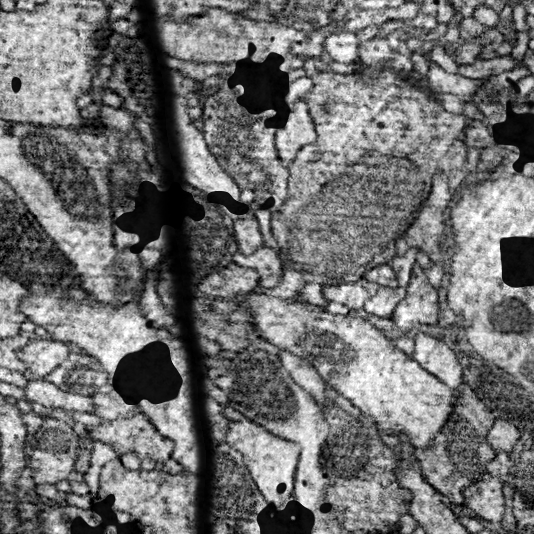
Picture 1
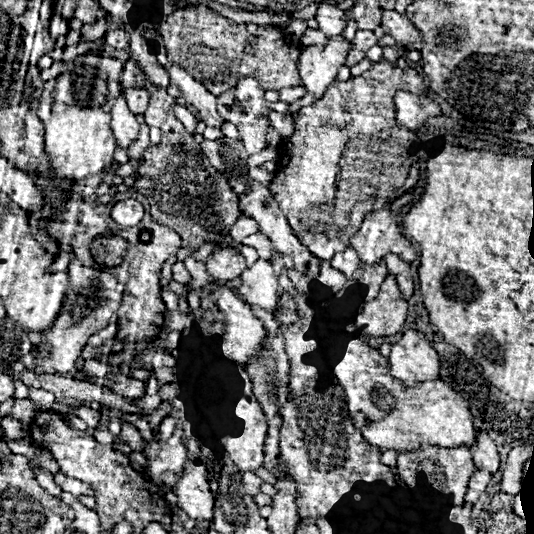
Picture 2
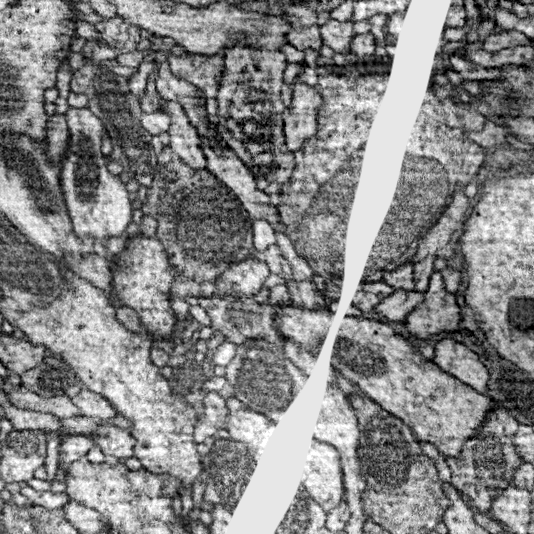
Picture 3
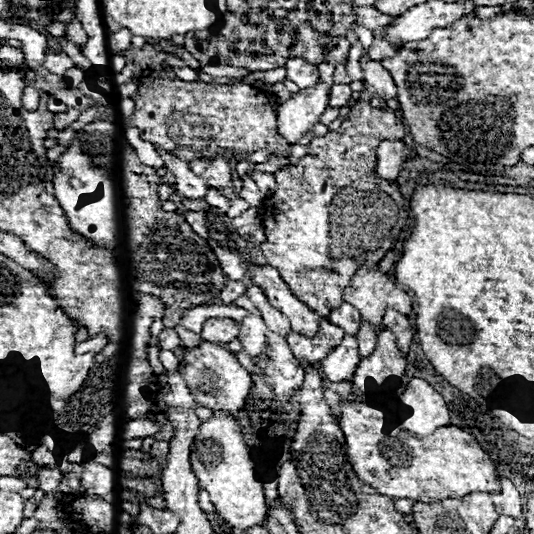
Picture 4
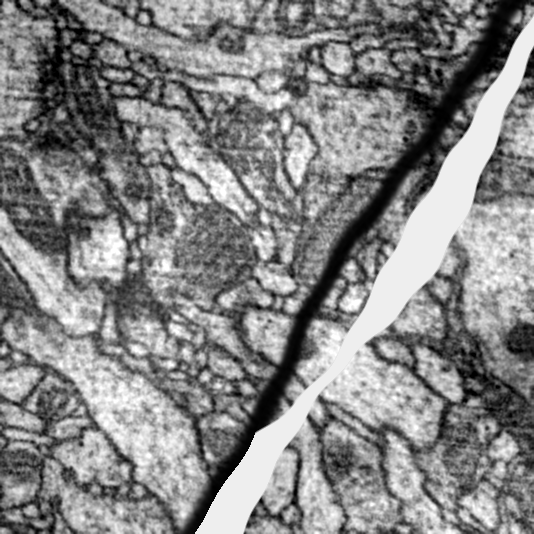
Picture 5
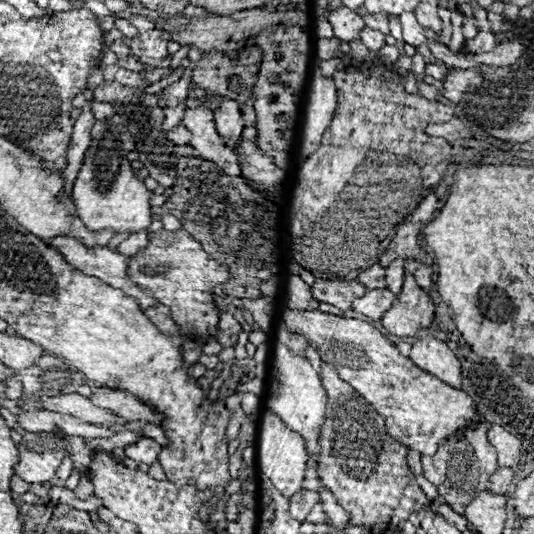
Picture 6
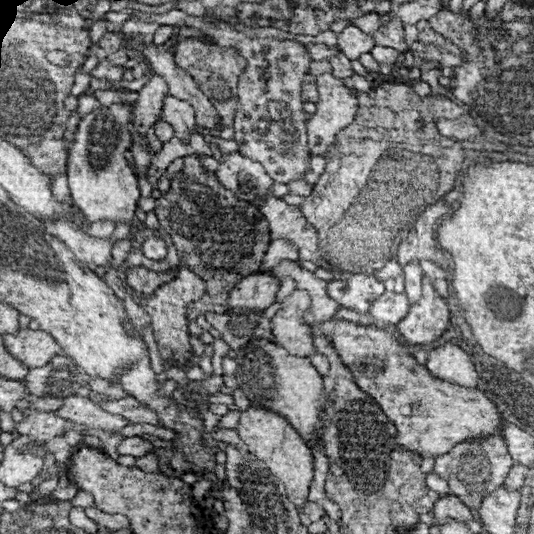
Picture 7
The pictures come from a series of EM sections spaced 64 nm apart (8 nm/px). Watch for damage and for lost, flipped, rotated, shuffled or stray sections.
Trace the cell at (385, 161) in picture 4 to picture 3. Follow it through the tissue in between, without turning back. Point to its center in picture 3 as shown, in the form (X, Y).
(491, 135)

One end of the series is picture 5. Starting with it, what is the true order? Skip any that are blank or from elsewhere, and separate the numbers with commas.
5, 1, 3, 6, 7, 2, 4

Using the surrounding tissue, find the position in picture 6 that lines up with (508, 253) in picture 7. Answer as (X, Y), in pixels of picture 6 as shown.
(492, 247)

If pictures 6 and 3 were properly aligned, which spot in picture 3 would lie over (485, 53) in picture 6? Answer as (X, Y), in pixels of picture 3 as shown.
(511, 47)

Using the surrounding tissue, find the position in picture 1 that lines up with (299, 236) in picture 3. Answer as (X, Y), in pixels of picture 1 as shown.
(293, 243)

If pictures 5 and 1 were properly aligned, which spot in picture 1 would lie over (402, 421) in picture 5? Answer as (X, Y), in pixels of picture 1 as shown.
(408, 411)

